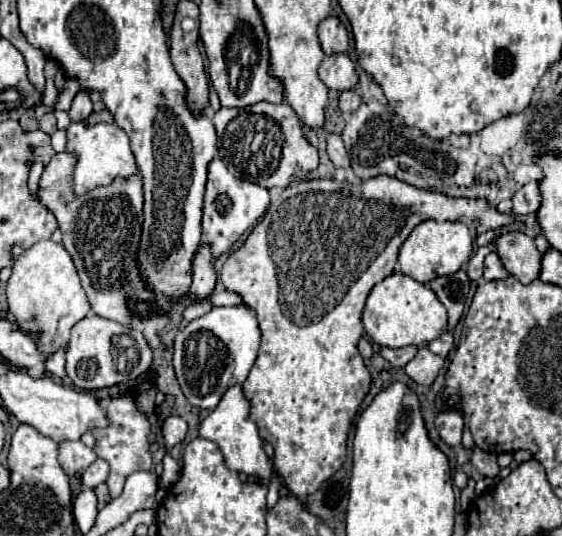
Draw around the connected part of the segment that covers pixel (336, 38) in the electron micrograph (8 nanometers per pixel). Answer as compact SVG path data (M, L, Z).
M329 16L319 24L319 42L327 56L337 52L347 52L349 48L349 34L347 28L339 22L339 18Z

